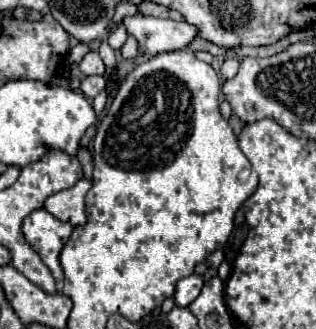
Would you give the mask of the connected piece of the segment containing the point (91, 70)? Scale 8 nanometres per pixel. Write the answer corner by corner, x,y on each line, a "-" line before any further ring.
88,52
84,58
82,58
82,62
80,62
80,70
82,70
82,74
84,76
92,76
92,74
104,74
104,62
102,62
102,58
98,56
98,52

